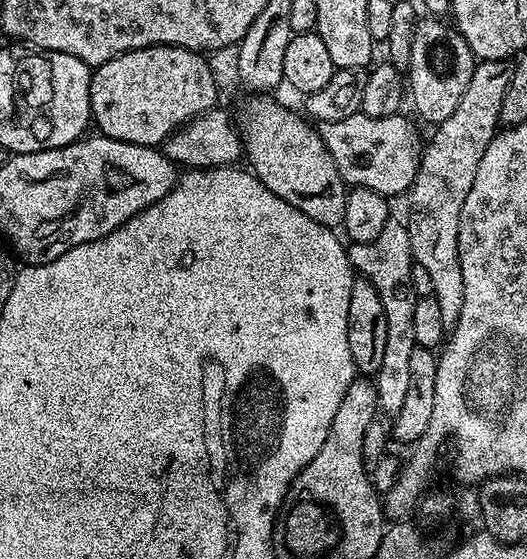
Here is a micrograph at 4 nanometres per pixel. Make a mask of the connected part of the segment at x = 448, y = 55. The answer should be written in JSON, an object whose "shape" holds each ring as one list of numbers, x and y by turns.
{"shape":[[444,19,417,20,414,47,410,47,406,70,406,85,410,90,410,101,416,104,417,115,431,123,450,119,470,84,470,75,474,75,477,64,478,58,470,51,470,43,466,43,455,24]]}

